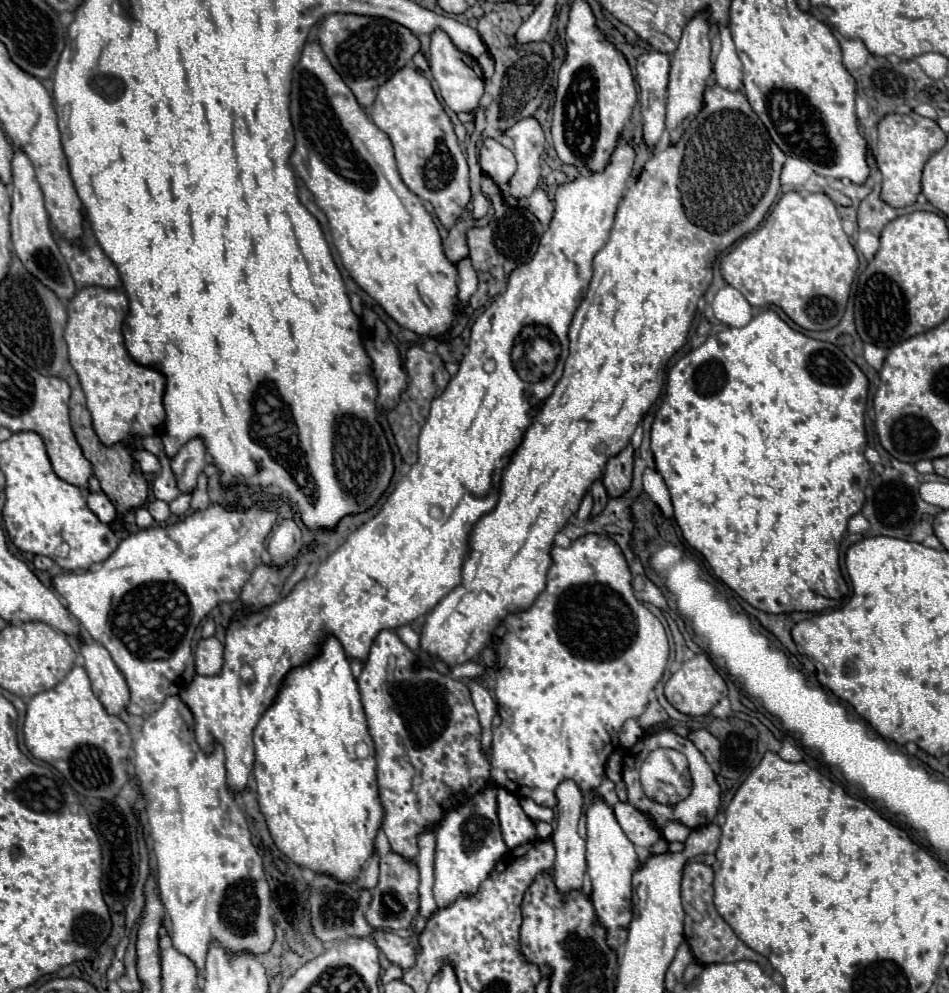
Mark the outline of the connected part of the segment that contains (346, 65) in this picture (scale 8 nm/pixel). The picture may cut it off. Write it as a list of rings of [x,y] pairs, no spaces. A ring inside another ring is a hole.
[[[330,14],[318,28],[318,40],[334,70],[342,76],[354,92],[360,106],[370,106],[382,86],[394,72],[402,70],[416,52],[420,52],[420,38],[406,26],[386,18],[358,16],[358,14]]]

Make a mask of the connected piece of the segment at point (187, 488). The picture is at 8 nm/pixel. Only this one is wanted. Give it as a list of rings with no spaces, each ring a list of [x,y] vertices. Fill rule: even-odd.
[[[194,438],[188,444],[184,444],[180,448],[180,452],[172,458],[170,468],[174,472],[180,492],[192,494],[196,490],[198,476],[202,474],[202,470],[206,466],[204,458],[206,458],[206,448],[200,438]]]

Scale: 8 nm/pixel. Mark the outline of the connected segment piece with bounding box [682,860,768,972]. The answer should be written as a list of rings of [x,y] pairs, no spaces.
[[[688,862],[684,866],[684,876],[682,876],[682,906],[686,912],[686,920],[684,920],[684,936],[686,942],[692,948],[694,960],[698,960],[698,964],[730,964],[730,962],[740,962],[740,960],[750,960],[756,962],[764,972],[766,972],[766,964],[768,960],[764,956],[760,956],[758,952],[750,950],[736,934],[734,930],[720,918],[720,914],[714,908],[714,872],[708,864],[704,862]]]

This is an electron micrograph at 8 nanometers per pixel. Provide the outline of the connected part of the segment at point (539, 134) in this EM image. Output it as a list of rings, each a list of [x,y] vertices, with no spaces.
[[[524,118],[524,120],[516,122],[514,126],[510,126],[504,134],[514,140],[514,156],[516,156],[516,162],[518,162],[518,170],[510,178],[510,194],[514,198],[530,196],[540,182],[540,156],[544,152],[544,132],[534,118]]]

